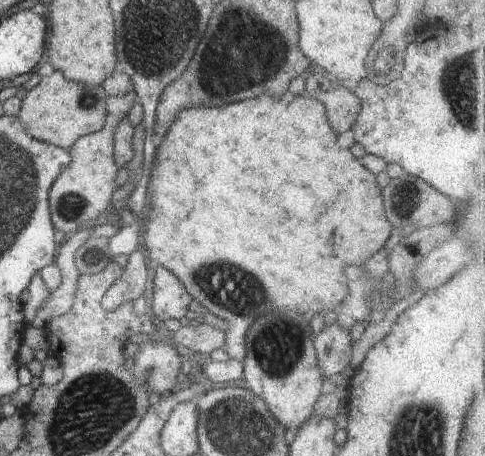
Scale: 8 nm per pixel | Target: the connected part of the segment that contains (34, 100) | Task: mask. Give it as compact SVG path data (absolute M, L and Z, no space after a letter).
M54 70L52 75L46 73L38 85L28 91L17 117L22 125L26 125L30 137L67 150L79 137L96 133L104 127L109 111L106 97L101 85L70 81L62 72Z

